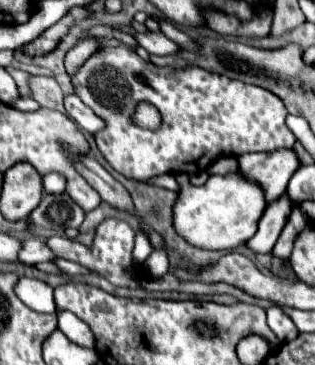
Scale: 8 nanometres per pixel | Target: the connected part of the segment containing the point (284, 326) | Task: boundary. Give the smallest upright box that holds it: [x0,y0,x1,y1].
[267,308,299,342]

